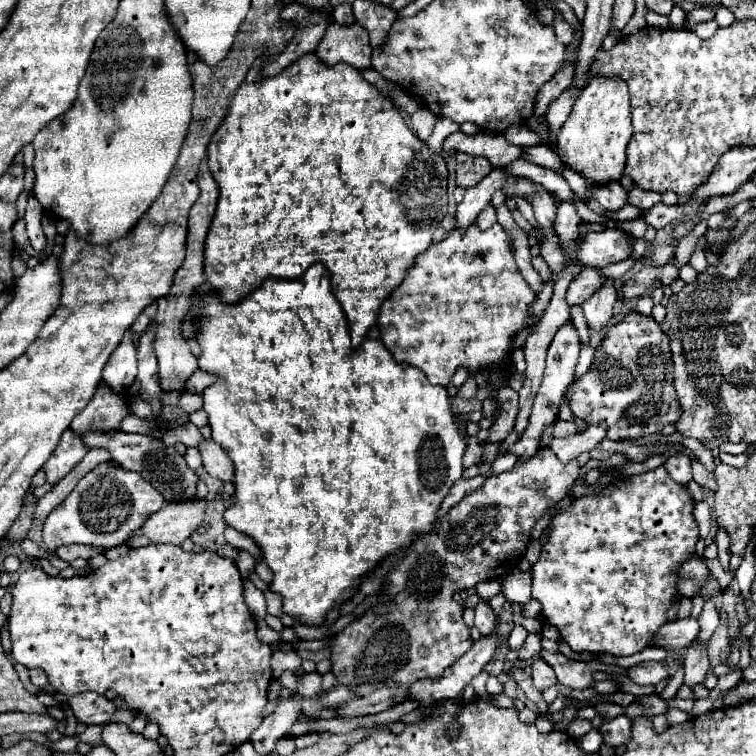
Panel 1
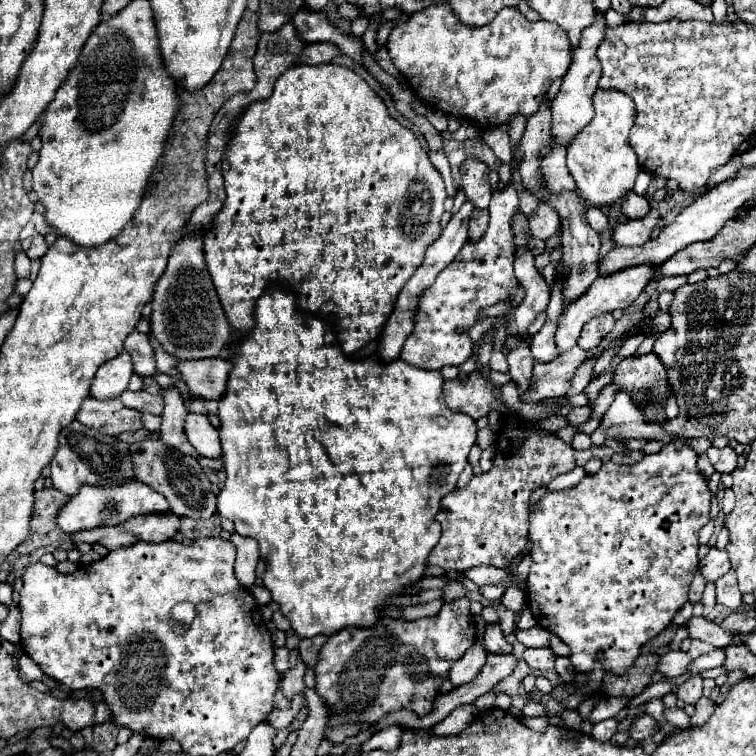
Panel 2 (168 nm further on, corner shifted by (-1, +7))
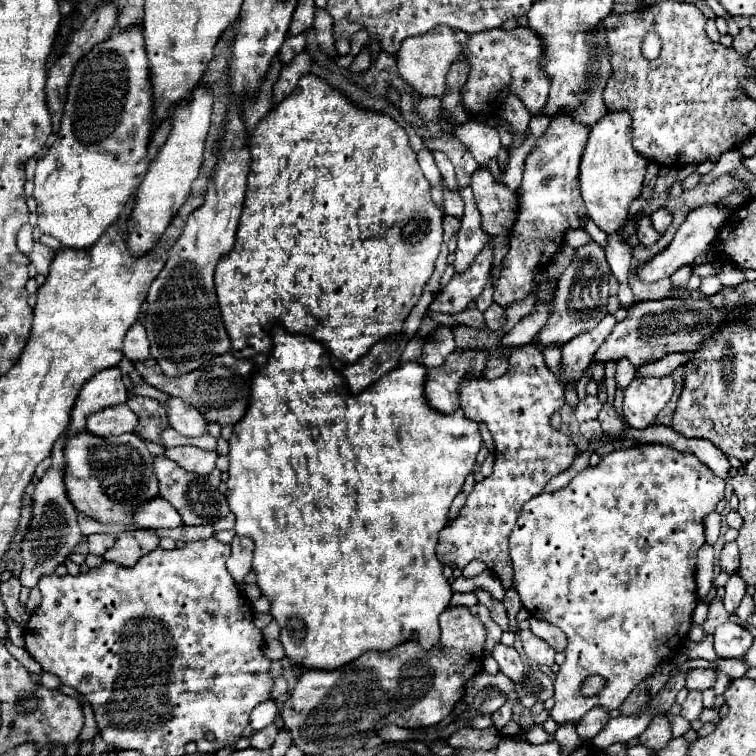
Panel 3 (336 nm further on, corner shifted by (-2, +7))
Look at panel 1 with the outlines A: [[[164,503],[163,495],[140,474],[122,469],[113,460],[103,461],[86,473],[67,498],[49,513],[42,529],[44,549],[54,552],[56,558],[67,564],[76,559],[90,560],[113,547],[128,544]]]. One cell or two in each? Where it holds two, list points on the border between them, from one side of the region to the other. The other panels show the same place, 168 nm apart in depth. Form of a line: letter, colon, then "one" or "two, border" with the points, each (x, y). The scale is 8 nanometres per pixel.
A: two, border (53, 551), (64, 544), (79, 543), (94, 546), (102, 553)

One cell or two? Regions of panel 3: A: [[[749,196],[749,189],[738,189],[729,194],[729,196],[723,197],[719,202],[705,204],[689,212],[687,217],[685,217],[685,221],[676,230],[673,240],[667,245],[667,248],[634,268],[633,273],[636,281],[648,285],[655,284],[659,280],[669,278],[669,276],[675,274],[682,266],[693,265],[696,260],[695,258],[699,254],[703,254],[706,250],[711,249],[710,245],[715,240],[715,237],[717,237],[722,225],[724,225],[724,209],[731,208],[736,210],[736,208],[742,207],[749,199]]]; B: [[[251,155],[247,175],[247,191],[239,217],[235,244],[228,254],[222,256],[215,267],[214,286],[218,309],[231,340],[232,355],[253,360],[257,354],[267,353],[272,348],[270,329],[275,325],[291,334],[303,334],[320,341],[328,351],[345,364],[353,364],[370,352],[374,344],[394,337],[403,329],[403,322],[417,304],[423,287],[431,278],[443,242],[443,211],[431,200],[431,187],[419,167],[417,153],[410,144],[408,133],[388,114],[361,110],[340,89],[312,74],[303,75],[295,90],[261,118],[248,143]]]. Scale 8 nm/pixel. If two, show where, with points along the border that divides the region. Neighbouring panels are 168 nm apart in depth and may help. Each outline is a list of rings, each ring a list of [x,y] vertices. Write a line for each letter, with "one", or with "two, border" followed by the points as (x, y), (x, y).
A: one
B: one

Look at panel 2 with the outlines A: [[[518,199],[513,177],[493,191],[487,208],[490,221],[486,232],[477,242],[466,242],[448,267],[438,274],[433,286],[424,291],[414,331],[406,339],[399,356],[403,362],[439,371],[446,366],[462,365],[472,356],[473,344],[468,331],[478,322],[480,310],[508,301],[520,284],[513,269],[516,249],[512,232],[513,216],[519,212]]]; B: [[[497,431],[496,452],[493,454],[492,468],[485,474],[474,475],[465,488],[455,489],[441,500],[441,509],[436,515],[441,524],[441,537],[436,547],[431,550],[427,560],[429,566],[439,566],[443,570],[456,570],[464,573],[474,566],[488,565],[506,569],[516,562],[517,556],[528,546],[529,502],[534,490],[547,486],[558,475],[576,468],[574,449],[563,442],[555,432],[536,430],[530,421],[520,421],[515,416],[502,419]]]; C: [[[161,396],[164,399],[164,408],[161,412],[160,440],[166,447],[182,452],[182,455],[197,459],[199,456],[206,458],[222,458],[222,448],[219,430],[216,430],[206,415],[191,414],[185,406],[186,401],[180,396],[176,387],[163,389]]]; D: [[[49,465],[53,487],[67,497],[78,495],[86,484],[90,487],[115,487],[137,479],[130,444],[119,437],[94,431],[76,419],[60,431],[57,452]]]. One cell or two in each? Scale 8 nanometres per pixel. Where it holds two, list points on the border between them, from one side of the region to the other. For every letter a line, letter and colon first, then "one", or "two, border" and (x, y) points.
A: one
B: one
C: two, border (189, 413), (183, 421), (182, 431), (187, 441), (200, 455)
D: one

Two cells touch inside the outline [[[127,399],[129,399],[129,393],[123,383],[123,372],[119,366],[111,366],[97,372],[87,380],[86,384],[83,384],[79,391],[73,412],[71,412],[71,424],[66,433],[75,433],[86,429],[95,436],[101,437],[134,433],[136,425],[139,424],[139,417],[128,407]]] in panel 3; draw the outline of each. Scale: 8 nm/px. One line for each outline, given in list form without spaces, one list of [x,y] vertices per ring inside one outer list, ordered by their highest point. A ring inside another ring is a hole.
[[[111,366],[97,372],[87,380],[86,384],[83,384],[79,391],[71,412],[71,424],[66,433],[86,430],[86,418],[92,412],[123,402],[127,403],[127,399],[129,399],[129,393],[123,383],[123,372],[119,366]]]
[[[123,402],[116,406],[92,412],[86,418],[86,429],[95,436],[109,437],[134,433],[139,417]]]

